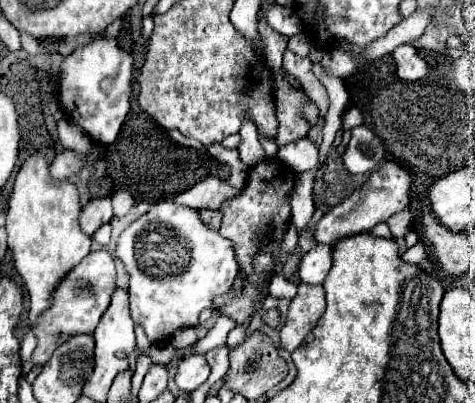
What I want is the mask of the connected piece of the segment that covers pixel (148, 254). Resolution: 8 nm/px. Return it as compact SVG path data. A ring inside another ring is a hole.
M161 201L153 205L147 213L135 219L117 241L117 257L123 261L125 271L129 273L129 299L131 299L131 317L139 323L149 335L151 343L167 341L173 331L181 327L197 327L199 313L213 305L217 295L229 291L239 265L235 259L235 247L229 239L221 237L217 231L209 229L201 221L199 209L179 205L173 201Z

